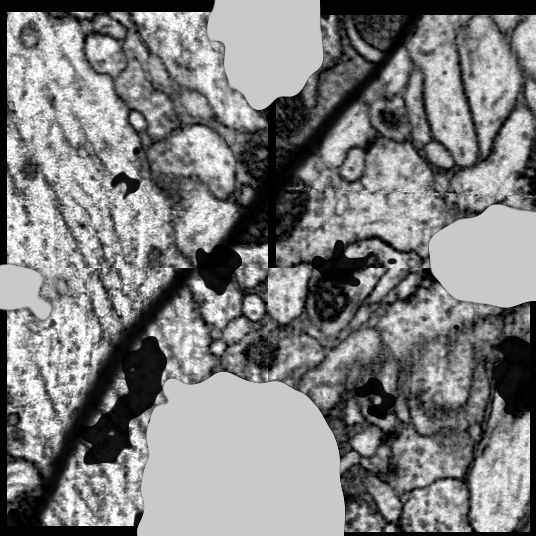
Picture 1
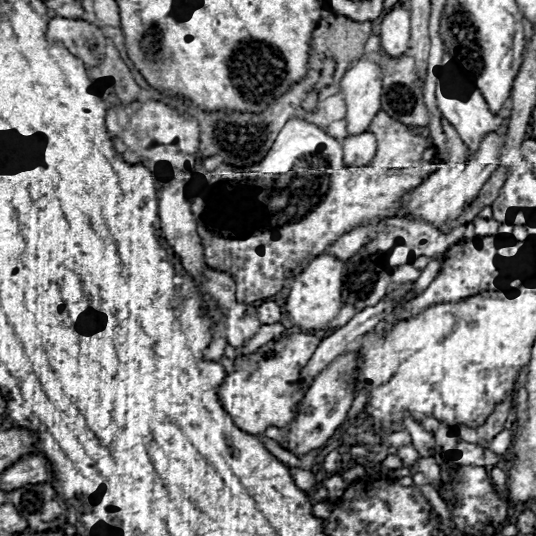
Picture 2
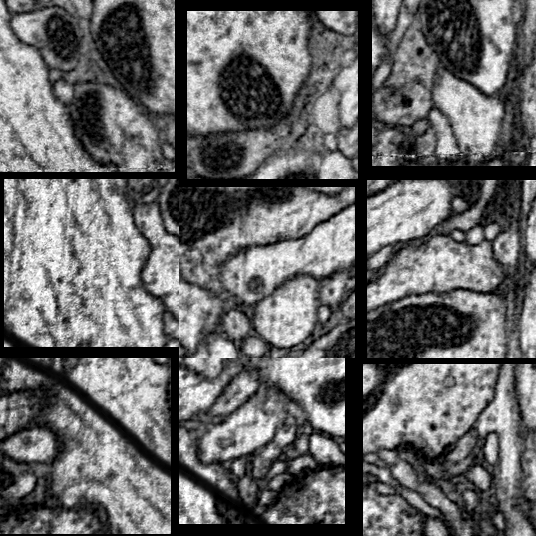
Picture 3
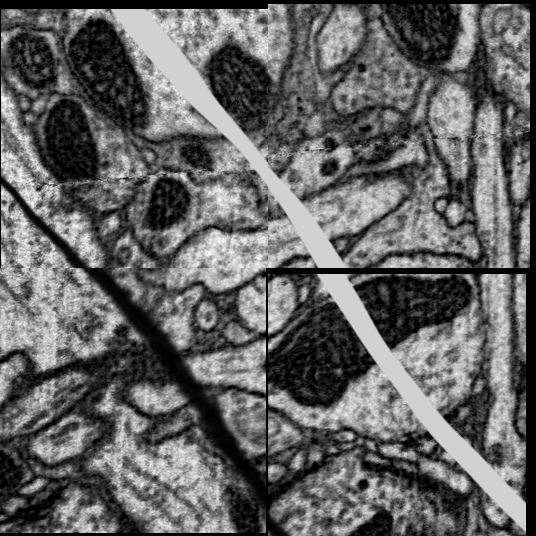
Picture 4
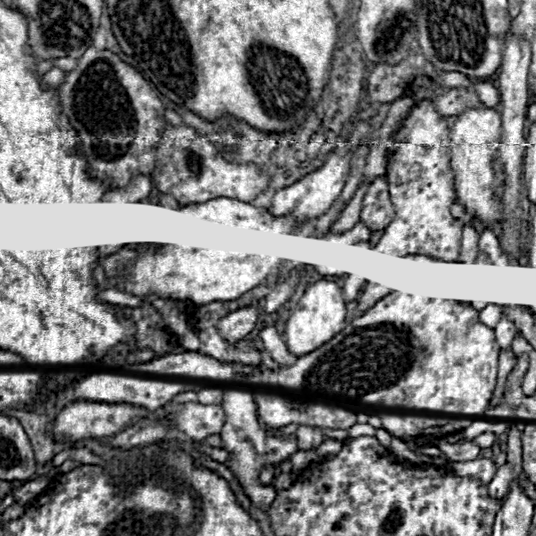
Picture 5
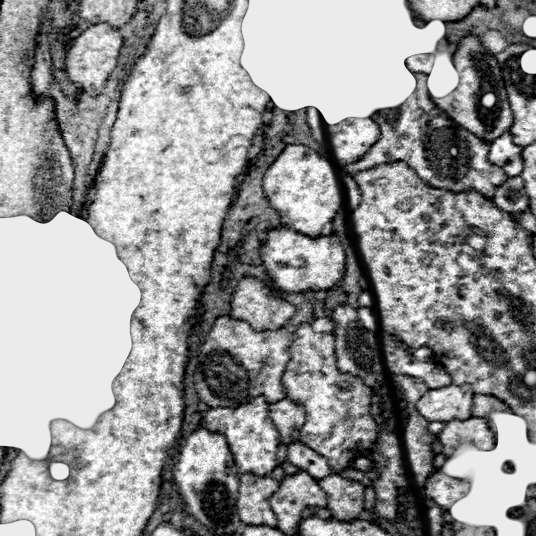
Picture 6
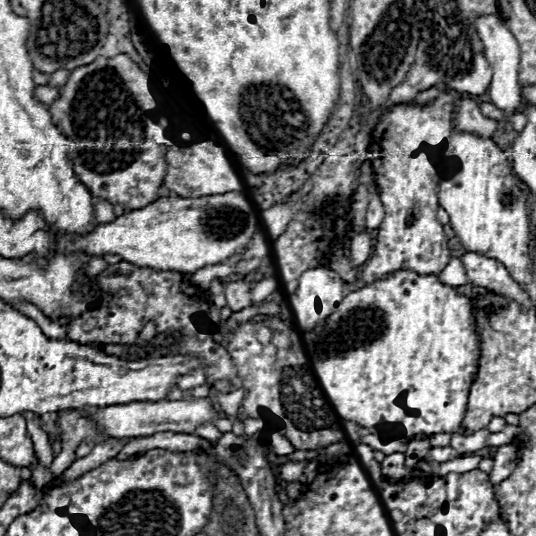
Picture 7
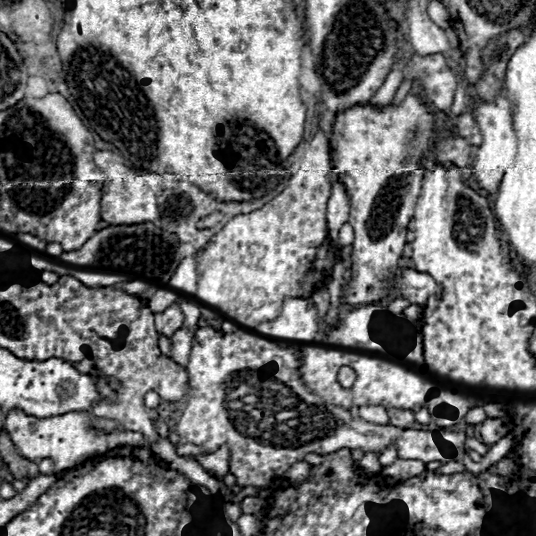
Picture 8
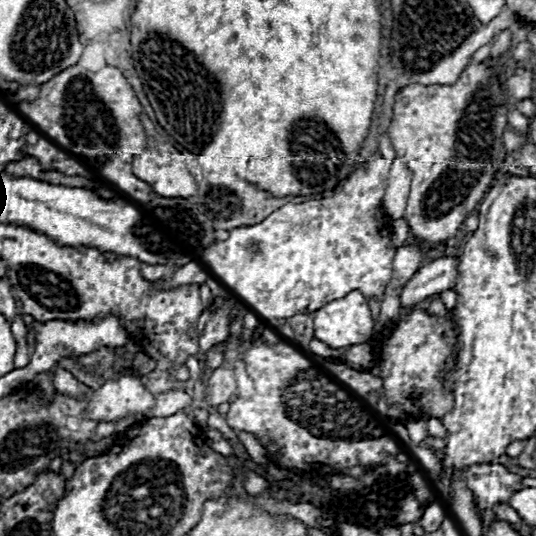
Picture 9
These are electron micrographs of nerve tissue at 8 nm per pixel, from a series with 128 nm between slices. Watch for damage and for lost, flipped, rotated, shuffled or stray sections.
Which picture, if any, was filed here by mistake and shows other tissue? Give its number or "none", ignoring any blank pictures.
6

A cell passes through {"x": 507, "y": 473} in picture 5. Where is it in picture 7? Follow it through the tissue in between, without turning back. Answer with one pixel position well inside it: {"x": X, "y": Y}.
{"x": 506, "y": 461}

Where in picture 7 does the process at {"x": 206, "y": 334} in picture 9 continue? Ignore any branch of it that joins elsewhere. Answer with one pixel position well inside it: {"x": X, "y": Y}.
{"x": 238, "y": 294}

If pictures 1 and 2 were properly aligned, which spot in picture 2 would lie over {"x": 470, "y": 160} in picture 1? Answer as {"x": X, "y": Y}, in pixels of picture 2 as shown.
{"x": 477, "y": 129}

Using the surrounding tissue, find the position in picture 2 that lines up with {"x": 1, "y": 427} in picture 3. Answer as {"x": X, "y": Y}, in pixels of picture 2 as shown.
{"x": 30, "y": 453}

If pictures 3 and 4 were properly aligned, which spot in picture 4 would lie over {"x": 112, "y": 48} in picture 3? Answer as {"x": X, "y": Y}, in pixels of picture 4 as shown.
{"x": 89, "y": 63}

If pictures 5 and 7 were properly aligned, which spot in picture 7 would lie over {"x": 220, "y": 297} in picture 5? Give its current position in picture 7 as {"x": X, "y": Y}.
{"x": 237, "y": 266}

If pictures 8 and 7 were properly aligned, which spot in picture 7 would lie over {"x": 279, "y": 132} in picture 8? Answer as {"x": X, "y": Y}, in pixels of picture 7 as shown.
{"x": 317, "y": 115}

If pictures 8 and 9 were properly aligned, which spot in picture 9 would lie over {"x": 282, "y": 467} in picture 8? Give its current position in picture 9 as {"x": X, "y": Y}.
{"x": 330, "y": 457}

